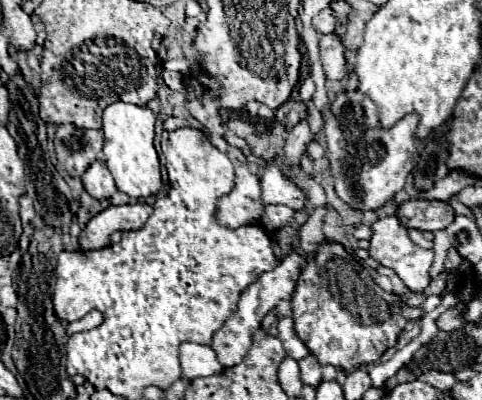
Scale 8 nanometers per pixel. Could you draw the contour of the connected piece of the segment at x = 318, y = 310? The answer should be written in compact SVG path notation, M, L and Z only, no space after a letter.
M329 241L307 261L291 299L299 339L321 365L333 365L347 373L377 363L389 347L395 347L397 333L409 323L401 313L401 303L405 303L403 295L381 291L359 261L351 261L341 245Z

